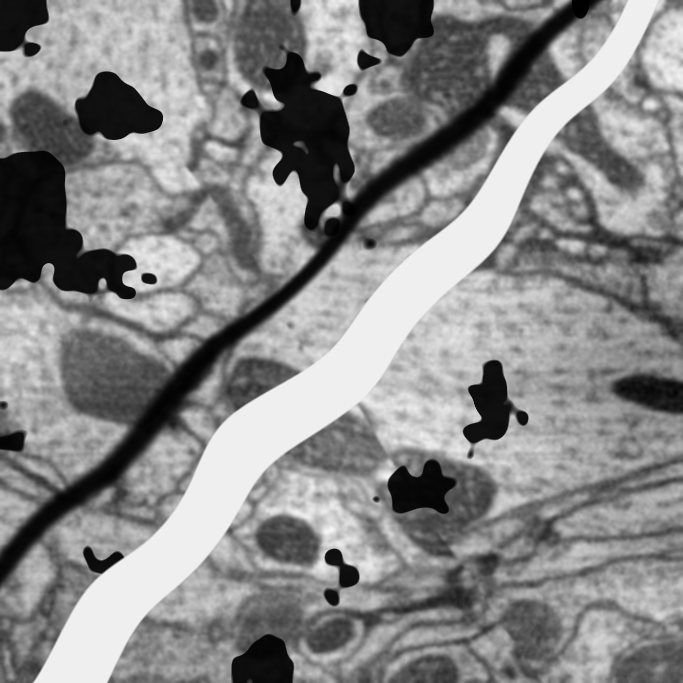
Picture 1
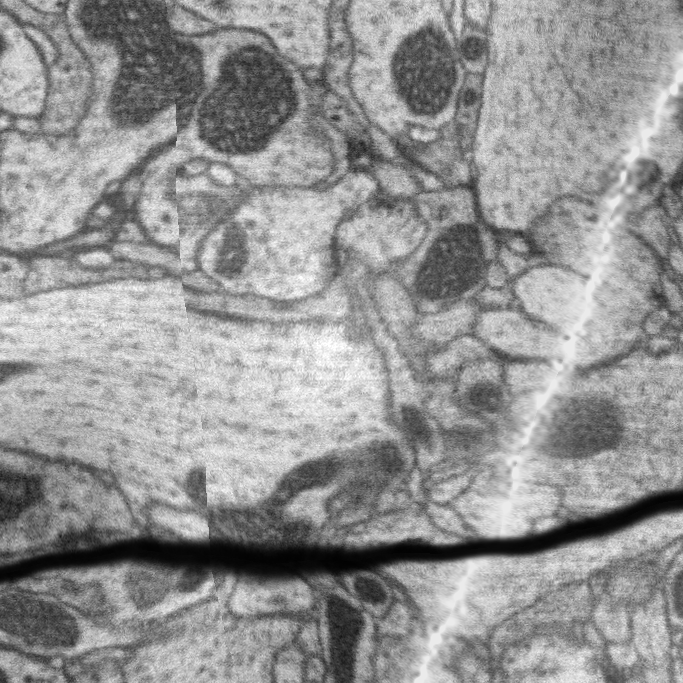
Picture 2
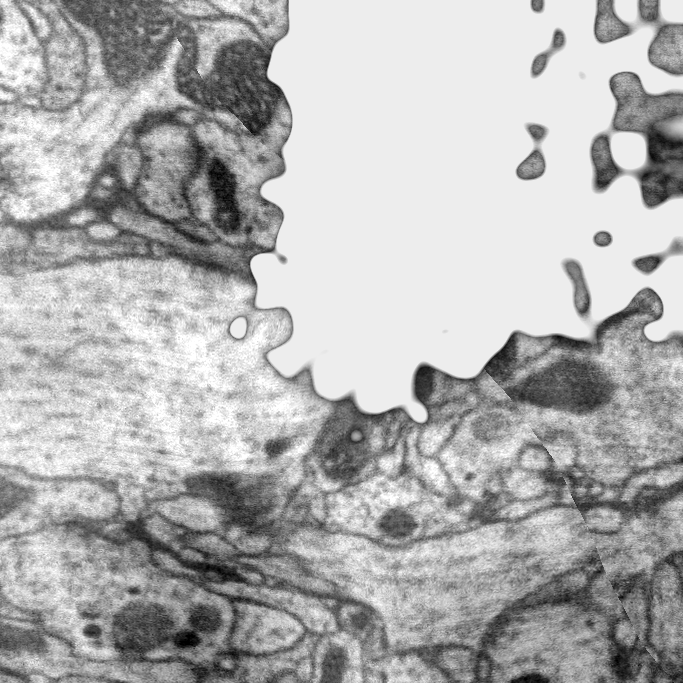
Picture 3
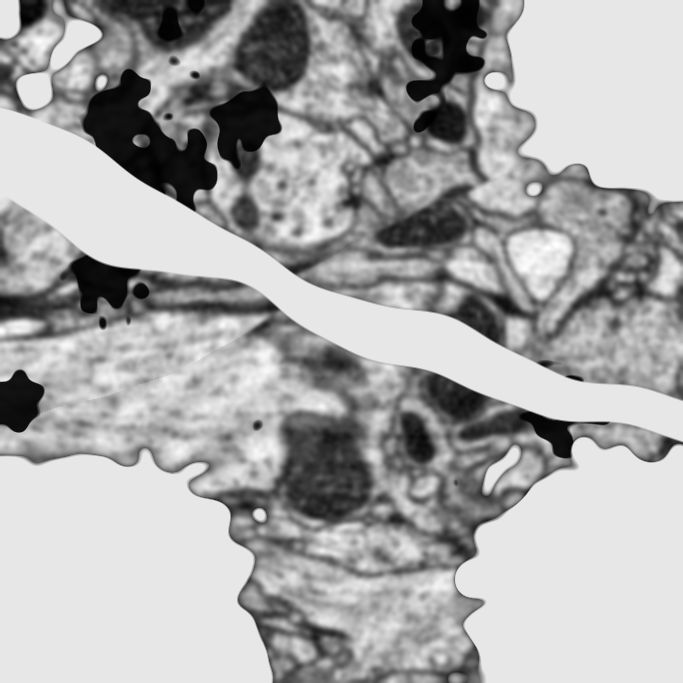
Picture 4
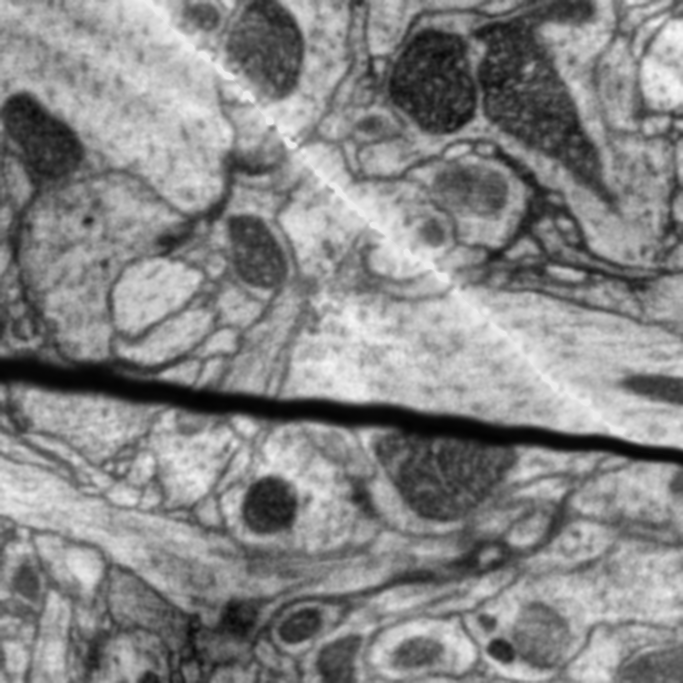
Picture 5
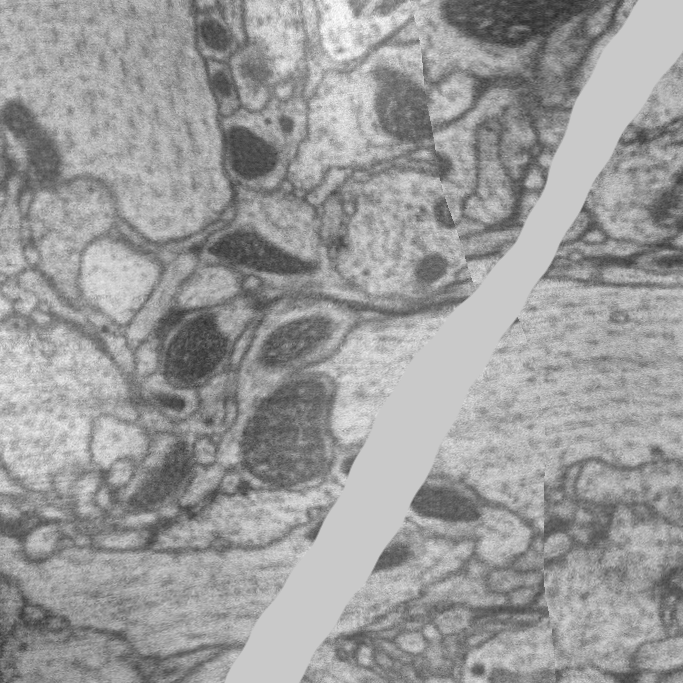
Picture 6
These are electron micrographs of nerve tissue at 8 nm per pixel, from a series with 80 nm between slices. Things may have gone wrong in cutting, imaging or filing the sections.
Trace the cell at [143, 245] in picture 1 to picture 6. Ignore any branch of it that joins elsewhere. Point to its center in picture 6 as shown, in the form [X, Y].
[113, 279]

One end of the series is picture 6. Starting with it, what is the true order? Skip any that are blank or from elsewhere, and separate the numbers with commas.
6, 4, 3, 2, 5, 1

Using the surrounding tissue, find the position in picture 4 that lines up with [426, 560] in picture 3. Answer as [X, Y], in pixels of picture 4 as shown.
[406, 590]

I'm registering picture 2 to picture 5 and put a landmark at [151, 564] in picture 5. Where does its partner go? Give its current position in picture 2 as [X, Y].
[537, 576]

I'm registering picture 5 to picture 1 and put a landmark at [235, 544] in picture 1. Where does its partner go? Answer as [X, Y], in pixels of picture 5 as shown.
[222, 515]

